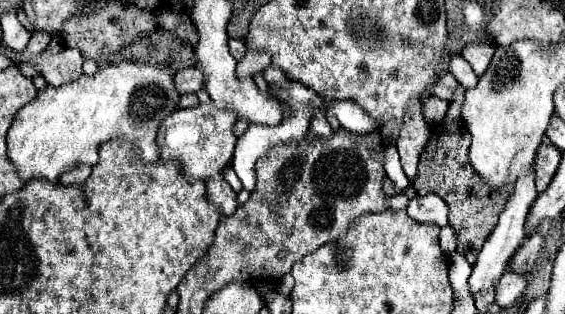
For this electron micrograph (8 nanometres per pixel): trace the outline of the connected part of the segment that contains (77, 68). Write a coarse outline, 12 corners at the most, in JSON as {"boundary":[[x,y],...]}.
{"boundary":[[77,48],[25,58],[47,84],[61,86],[81,74]]}

